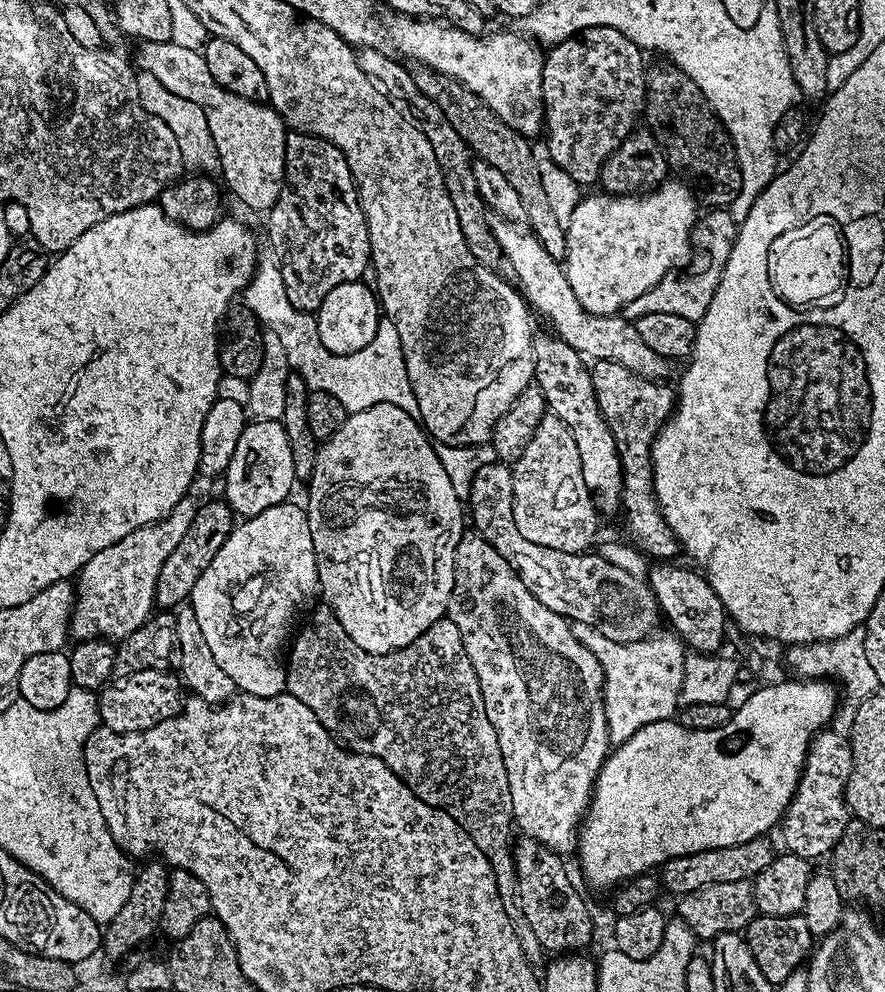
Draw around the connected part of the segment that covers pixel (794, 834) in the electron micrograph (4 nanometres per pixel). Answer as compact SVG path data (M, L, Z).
M821 730L812 739L804 772L796 793L782 817L784 848L798 858L816 862L819 856L827 857L848 829L850 813L845 792L852 773L852 745L849 737L831 730Z

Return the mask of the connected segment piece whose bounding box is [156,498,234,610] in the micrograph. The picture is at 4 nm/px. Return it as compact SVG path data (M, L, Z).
M223 498L208 500L201 503L194 514L194 522L190 522L190 527L186 530L186 535L179 540L170 558L162 566L161 573L158 574L156 583L156 608L160 610L175 610L191 597L194 586L198 578L214 562L214 554L222 550L222 542L234 527L234 513L228 501Z

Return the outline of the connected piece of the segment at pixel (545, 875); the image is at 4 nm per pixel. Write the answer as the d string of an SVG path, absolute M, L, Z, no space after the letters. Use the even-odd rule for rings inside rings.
M521 835L515 841L512 857L516 863L516 896L520 900L520 912L523 923L534 930L534 938L538 938L541 949L545 953L556 952L552 954L579 953L592 940L592 916L588 913L588 904L584 901L584 896L576 892L572 885L572 880L568 877L568 872L564 869L561 853L552 852L546 846L542 846L534 838Z

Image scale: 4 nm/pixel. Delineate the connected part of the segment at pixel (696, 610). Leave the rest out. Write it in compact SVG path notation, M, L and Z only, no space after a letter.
M660 562L647 573L646 580L656 595L663 617L672 623L671 629L693 653L716 654L721 651L726 613L718 594L714 594L703 574L692 566L679 568L676 562Z

